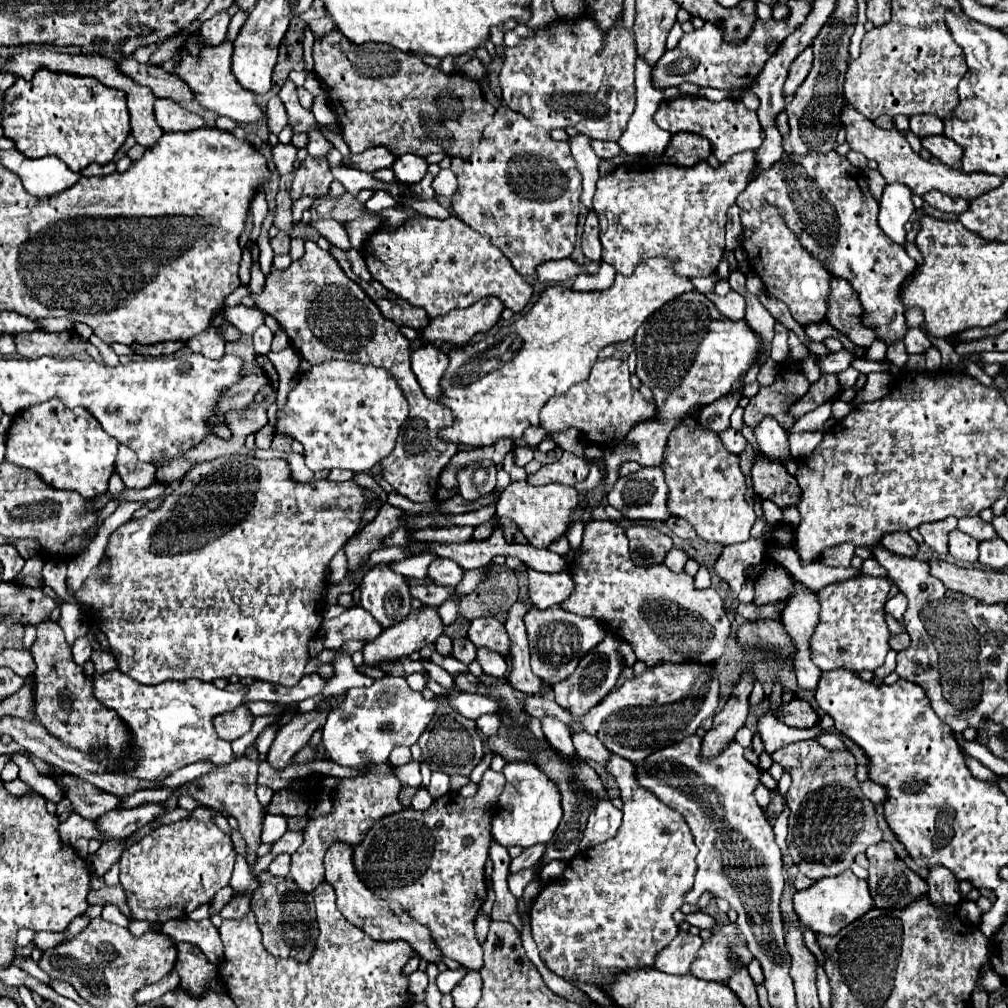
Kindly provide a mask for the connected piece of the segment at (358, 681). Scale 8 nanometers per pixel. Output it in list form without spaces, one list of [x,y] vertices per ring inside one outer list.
[[[339,654],[335,658],[333,666],[335,666],[335,674],[331,676],[331,680],[327,682],[327,686],[323,690],[325,698],[335,696],[337,692],[345,692],[351,686],[369,686],[374,682],[369,676],[363,676],[361,672],[357,672],[349,654]]]

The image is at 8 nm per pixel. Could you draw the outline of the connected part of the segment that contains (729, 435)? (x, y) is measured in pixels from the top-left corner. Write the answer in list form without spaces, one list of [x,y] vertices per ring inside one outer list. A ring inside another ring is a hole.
[[[727,428],[727,430],[723,430],[723,432],[719,434],[719,438],[721,438],[721,442],[725,444],[725,448],[727,448],[729,452],[733,452],[733,454],[739,454],[739,452],[745,450],[747,440],[743,438],[743,434],[741,434],[739,430]]]

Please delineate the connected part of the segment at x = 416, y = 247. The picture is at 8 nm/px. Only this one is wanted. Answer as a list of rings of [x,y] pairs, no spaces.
[[[415,216],[395,234],[373,234],[363,244],[363,258],[375,280],[409,304],[425,308],[431,320],[485,296],[497,296],[507,308],[521,312],[533,296],[533,286],[517,274],[489,236],[481,236],[455,216],[447,220]]]

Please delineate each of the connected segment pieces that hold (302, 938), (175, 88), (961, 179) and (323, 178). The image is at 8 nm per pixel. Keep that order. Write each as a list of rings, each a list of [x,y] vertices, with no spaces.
[[[269,870],[261,872],[257,878],[259,878],[259,888],[253,892],[251,910],[255,912],[259,930],[263,932],[265,950],[277,958],[285,958],[285,956],[293,956],[297,960],[309,958],[315,948],[315,938],[319,934],[313,894],[301,892],[295,880],[273,876]]]
[[[131,56],[119,58],[119,60],[115,60],[115,64],[133,82],[151,88],[151,92],[157,98],[169,98],[169,100],[175,100],[175,102],[179,102],[179,100],[191,100],[193,98],[189,86],[177,74],[167,72],[161,66],[141,64],[141,62],[133,60]]]
[[[847,106],[843,110],[841,120],[847,126],[847,142],[849,142],[851,150],[857,150],[857,152],[865,154],[869,160],[875,160],[879,164],[879,172],[881,172],[881,176],[885,178],[887,184],[903,182],[917,196],[923,196],[929,190],[939,190],[943,194],[959,196],[959,198],[965,198],[965,200],[973,200],[973,198],[977,198],[977,196],[981,196],[981,194],[985,194],[985,192],[989,192],[989,190],[999,186],[999,178],[997,176],[985,176],[985,174],[969,174],[969,176],[965,176],[961,172],[961,168],[949,168],[947,164],[941,164],[941,162],[923,160],[909,146],[909,142],[905,140],[903,132],[899,132],[895,128],[891,128],[891,130],[875,128],[863,114],[853,110],[851,106]]]
[[[311,158],[301,162],[299,170],[295,172],[295,180],[291,186],[291,200],[297,202],[299,198],[325,198],[329,194],[329,186],[333,182],[333,174],[325,158]]]

